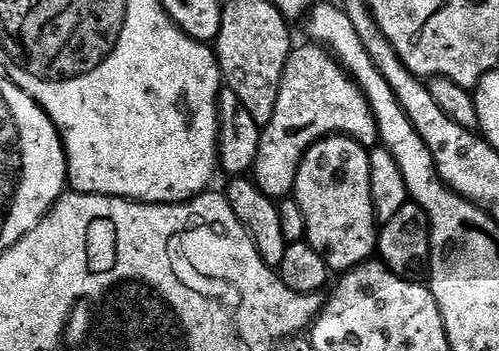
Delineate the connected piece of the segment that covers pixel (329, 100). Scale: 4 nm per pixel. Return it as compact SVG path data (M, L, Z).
M306 42L303 48L295 47L291 51L284 66L284 78L280 82L272 122L262 128L260 150L252 169L254 185L275 202L289 197L307 150L317 140L335 134L348 136L367 150L379 143L376 118L366 95L325 47Z

